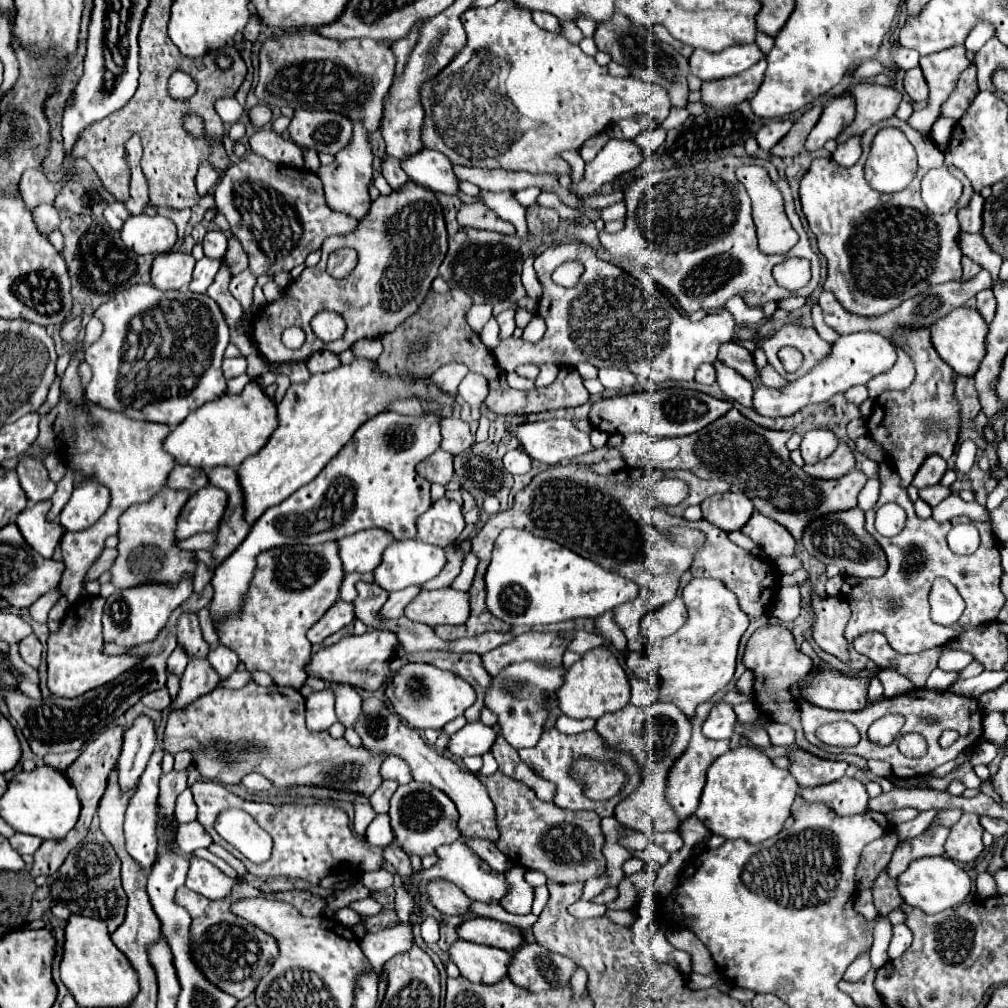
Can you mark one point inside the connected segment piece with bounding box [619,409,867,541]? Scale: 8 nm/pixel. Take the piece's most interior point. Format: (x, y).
(755, 459)

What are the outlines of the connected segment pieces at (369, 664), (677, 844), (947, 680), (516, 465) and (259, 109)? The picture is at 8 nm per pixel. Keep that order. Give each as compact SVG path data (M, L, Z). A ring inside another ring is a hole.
M367 631L363 635L343 637L341 641L313 653L311 661L305 665L305 673L309 677L317 677L325 683L345 683L351 687L375 691L381 685L385 685L385 681L391 675L389 661L395 655L397 643L399 643L397 637L393 633L385 633L385 631Z
M665 831L665 833L653 833L651 835L651 843L655 843L655 845L667 849L669 853L673 853L673 851L679 851L681 849L683 839L679 837L677 831Z
M935 669L929 675L929 679L927 679L927 689L945 691L957 677L959 677L959 671L941 671L941 669Z
M513 449L513 451L505 453L503 465L511 475L521 475L521 473L527 473L531 469L531 459L529 459L527 453L523 453L519 449Z
M256 105L249 111L249 119L253 126L262 126L272 120L272 112L266 105Z

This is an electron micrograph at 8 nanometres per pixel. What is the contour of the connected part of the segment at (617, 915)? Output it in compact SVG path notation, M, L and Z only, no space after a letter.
M607 911L605 917L613 921L613 925L623 925L623 927L635 923L635 915L631 911Z

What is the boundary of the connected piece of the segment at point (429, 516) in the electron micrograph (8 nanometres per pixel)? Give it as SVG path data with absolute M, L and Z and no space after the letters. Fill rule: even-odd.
M437 499L431 503L431 507L417 519L417 539L447 547L451 545L459 533L465 529L465 521L461 515L461 507L453 499ZM435 525L441 525L441 529L435 529Z

